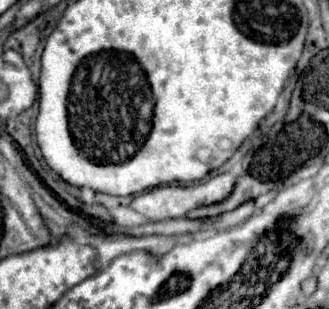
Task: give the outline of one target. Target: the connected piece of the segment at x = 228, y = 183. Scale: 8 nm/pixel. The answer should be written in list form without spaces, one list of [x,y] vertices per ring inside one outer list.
[[[217,174],[215,178],[197,184],[197,186],[161,186],[161,188],[153,188],[149,192],[143,192],[141,196],[135,196],[131,202],[131,208],[139,214],[143,214],[147,220],[169,220],[169,218],[183,218],[189,210],[197,208],[197,206],[209,206],[209,204],[217,204],[223,202],[231,190],[235,186],[235,178],[231,174]]]

